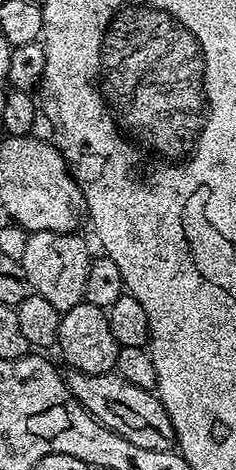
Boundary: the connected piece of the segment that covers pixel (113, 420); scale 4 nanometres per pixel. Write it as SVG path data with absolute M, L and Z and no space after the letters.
M71 370L66 375L66 379L67 386L77 401L102 426L125 436L125 440L129 440L129 444L137 444L137 448L145 448L153 452L176 449L173 420L164 408L158 393L137 388L137 384L129 384L129 380L125 380L117 372L82 374L79 370Z

